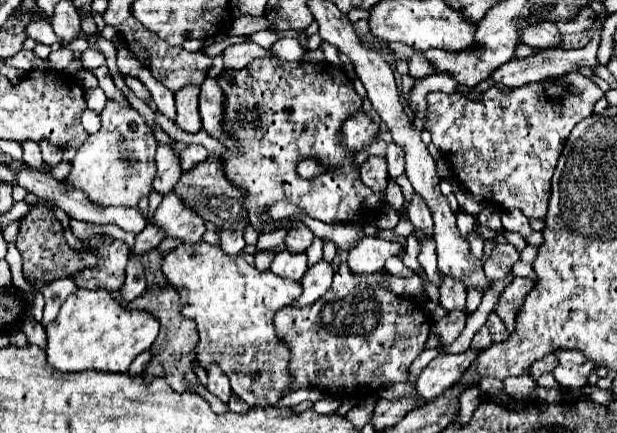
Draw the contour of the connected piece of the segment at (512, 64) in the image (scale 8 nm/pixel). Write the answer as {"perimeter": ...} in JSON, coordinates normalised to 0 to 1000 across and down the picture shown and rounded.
{"perimeter":[[[964,81],[951,109],[935,118],[912,118],[912,113],[880,113],[870,127],[854,136],[828,136],[806,169],[799,169],[802,192],[815,192],[825,201],[844,201],[861,187],[880,187],[887,178],[909,178],[922,164],[935,164],[938,155],[964,155],[968,145],[968,113],[974,99],[974,81]]]}

